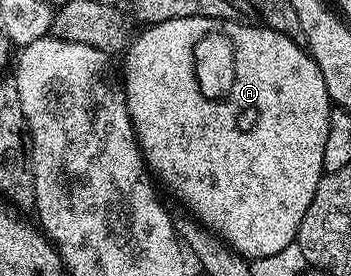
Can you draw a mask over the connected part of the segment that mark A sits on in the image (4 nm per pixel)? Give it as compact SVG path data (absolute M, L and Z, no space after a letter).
M185 18L164 20L155 26L145 27L141 32L143 34L139 38L137 35L125 51L126 67L120 70L120 78L124 83L126 107L134 129L134 139L142 150L146 169L160 186L162 181L163 191L166 189L176 201L183 202L190 209L187 211L211 234L217 234L229 244L235 254L253 260L276 256L276 252L284 252L284 248L295 245L300 220L304 220L304 212L308 212L308 204L312 204L312 196L316 196L316 188L324 173L324 143L328 141L328 116L332 105L328 88L324 88L324 76L320 76L320 68L314 63L314 59L299 43L288 40L288 36L271 30L265 24L245 26L228 20Z

